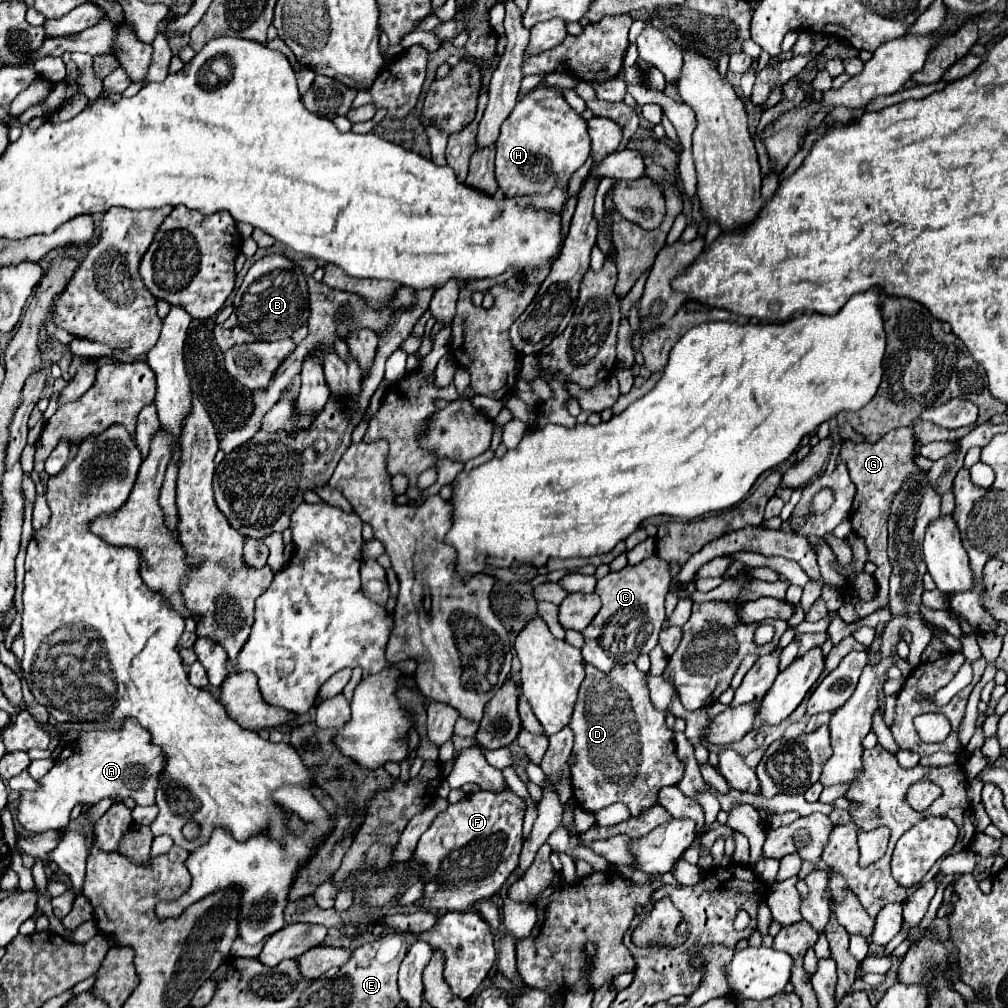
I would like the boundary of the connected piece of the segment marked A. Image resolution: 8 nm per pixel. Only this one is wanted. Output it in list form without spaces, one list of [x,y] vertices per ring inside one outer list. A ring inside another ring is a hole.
[[[128,719],[118,731],[88,731],[80,733],[76,747],[72,751],[62,751],[56,759],[56,765],[38,781],[40,787],[36,791],[22,791],[18,803],[18,823],[30,833],[46,833],[50,829],[64,829],[70,823],[70,813],[76,805],[96,805],[98,801],[110,795],[134,797],[138,805],[154,805],[154,787],[158,783],[158,775],[164,767],[164,755],[160,747],[150,743],[148,731],[144,731],[134,719]]]

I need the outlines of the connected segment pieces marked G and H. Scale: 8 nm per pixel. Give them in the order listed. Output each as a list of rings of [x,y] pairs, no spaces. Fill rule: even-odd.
[[[902,427],[902,429],[894,429],[888,435],[884,435],[878,443],[852,443],[852,441],[844,441],[840,457],[846,461],[848,471],[852,481],[856,483],[856,499],[852,505],[852,529],[854,533],[862,535],[866,539],[866,547],[870,551],[870,561],[878,565],[874,579],[878,581],[878,593],[874,597],[874,601],[860,601],[856,603],[856,611],[860,617],[866,617],[870,613],[874,613],[878,607],[886,607],[888,605],[888,579],[892,573],[892,565],[888,561],[886,555],[886,543],[888,543],[888,511],[890,511],[890,503],[898,491],[898,487],[904,483],[906,477],[910,477],[912,473],[920,471],[914,465],[914,431],[912,427]]]
[[[536,87],[522,95],[500,127],[496,141],[496,181],[506,197],[548,193],[556,177],[568,181],[590,155],[586,121],[554,87]]]

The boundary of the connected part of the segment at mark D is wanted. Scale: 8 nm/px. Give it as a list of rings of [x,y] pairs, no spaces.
[[[584,663],[586,677],[580,685],[578,701],[570,719],[570,729],[574,731],[572,755],[576,763],[572,765],[572,789],[574,799],[584,811],[596,813],[612,803],[624,803],[632,817],[648,811],[648,807],[658,805],[658,791],[666,785],[678,785],[684,775],[684,763],[676,757],[676,745],[672,731],[666,727],[666,711],[654,709],[648,687],[644,683],[644,673],[636,669],[634,663],[616,665],[608,675],[596,671],[590,663]]]

